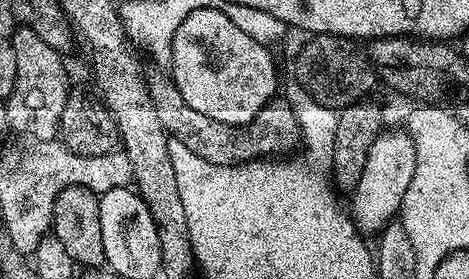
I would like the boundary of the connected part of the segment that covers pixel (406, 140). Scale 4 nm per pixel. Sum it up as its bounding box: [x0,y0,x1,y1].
[349,132,415,235]

